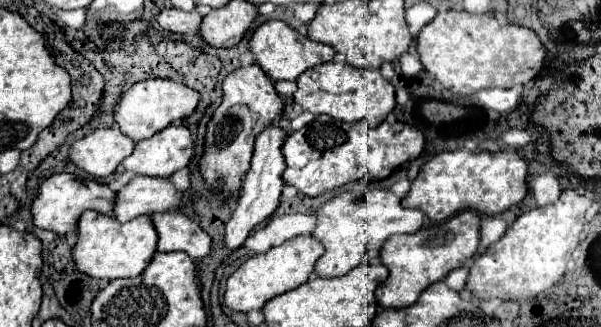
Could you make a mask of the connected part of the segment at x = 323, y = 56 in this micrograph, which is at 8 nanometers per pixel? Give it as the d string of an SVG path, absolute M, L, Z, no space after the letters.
M271 19L271 21L259 25L255 29L249 45L251 45L251 51L255 53L257 65L261 65L261 69L265 69L273 81L281 81L281 79L295 81L303 71L329 63L335 57L335 49L331 45L317 43L317 41L297 33L281 19Z

